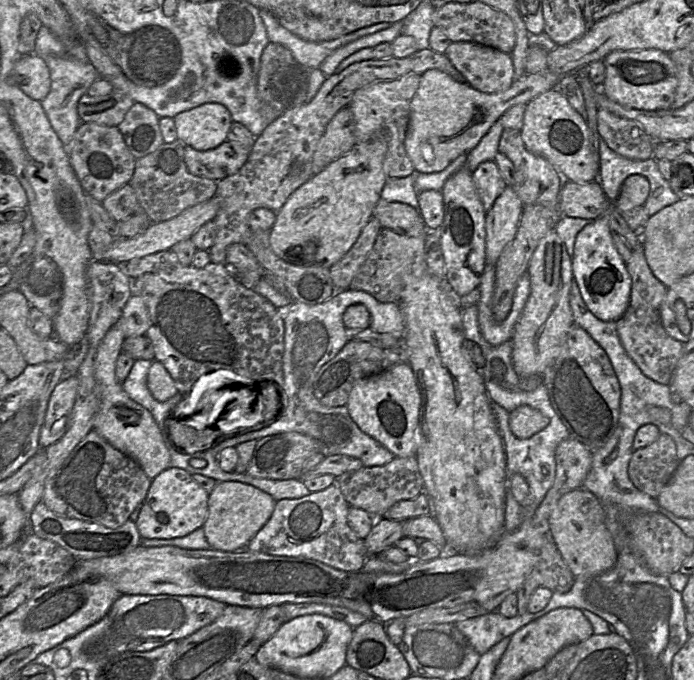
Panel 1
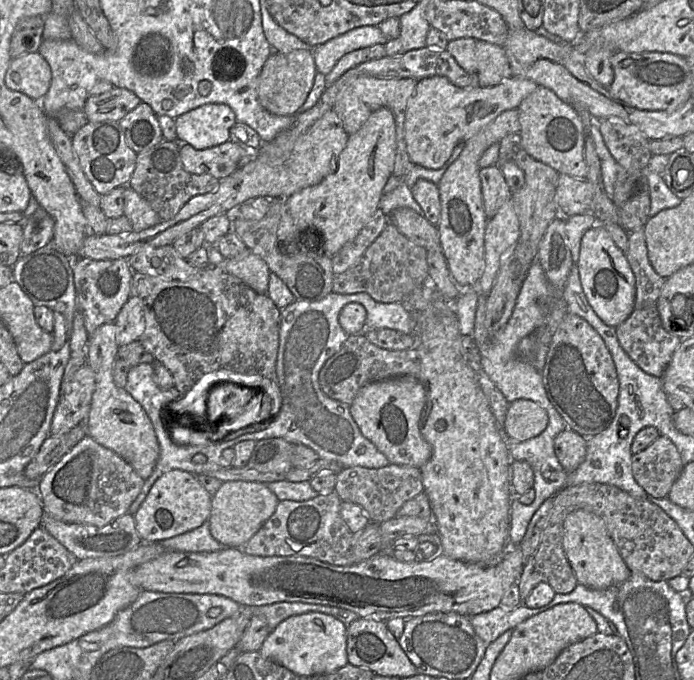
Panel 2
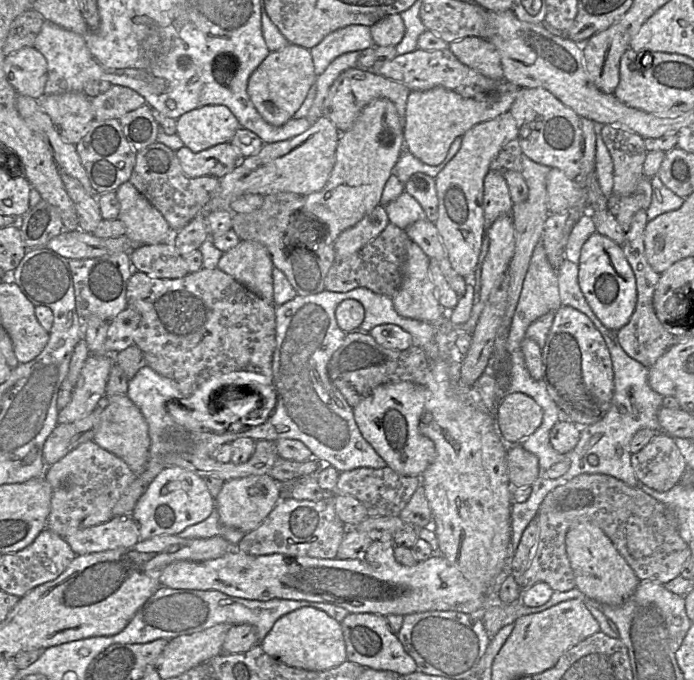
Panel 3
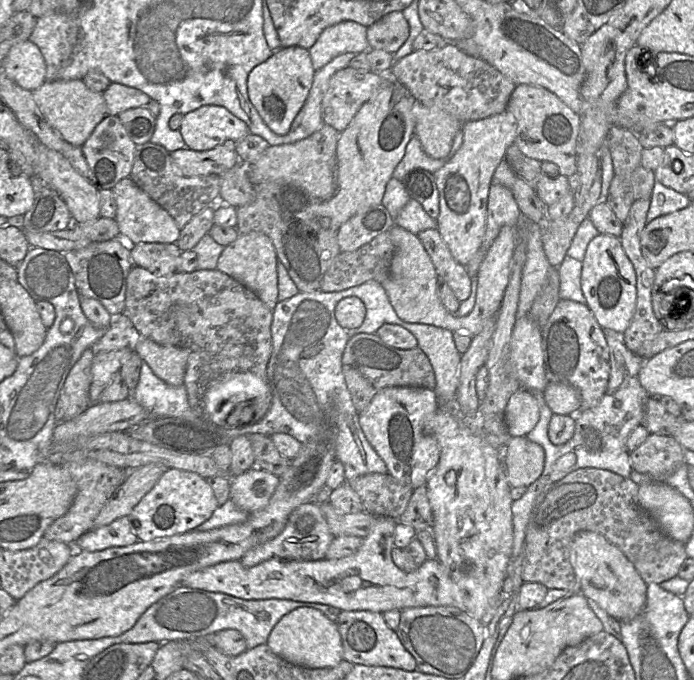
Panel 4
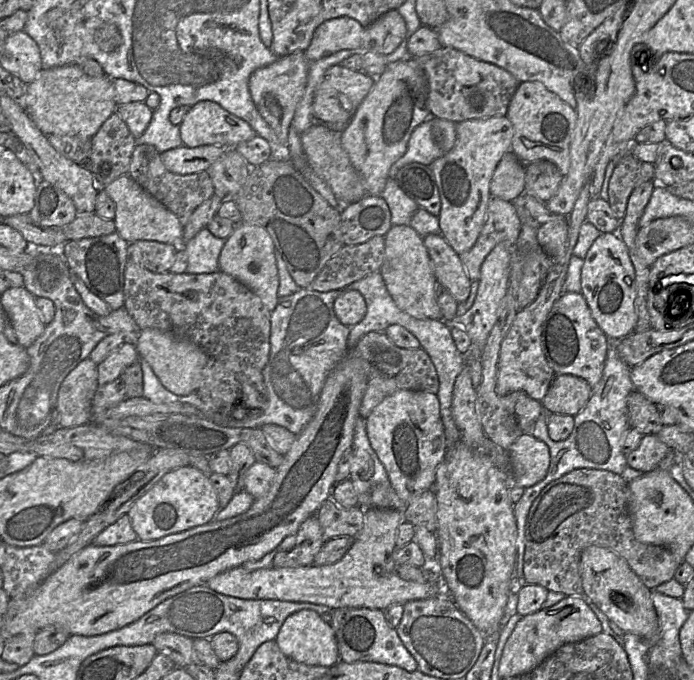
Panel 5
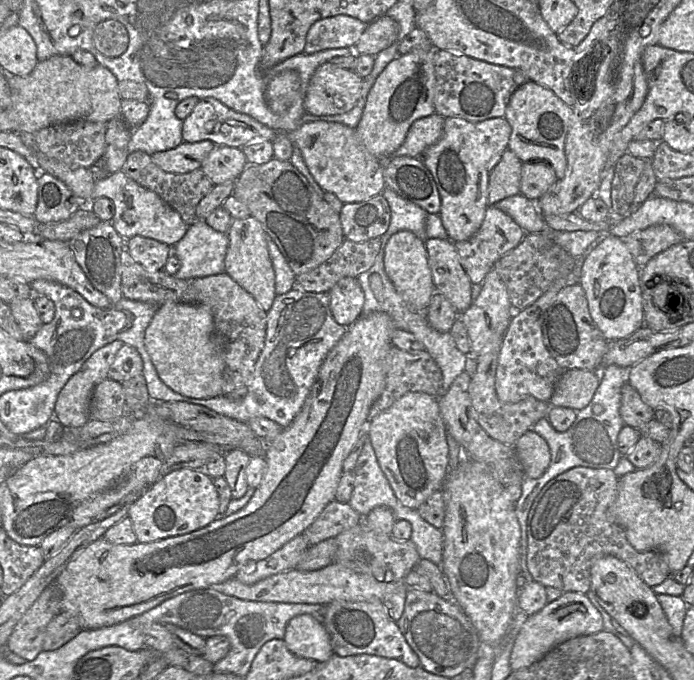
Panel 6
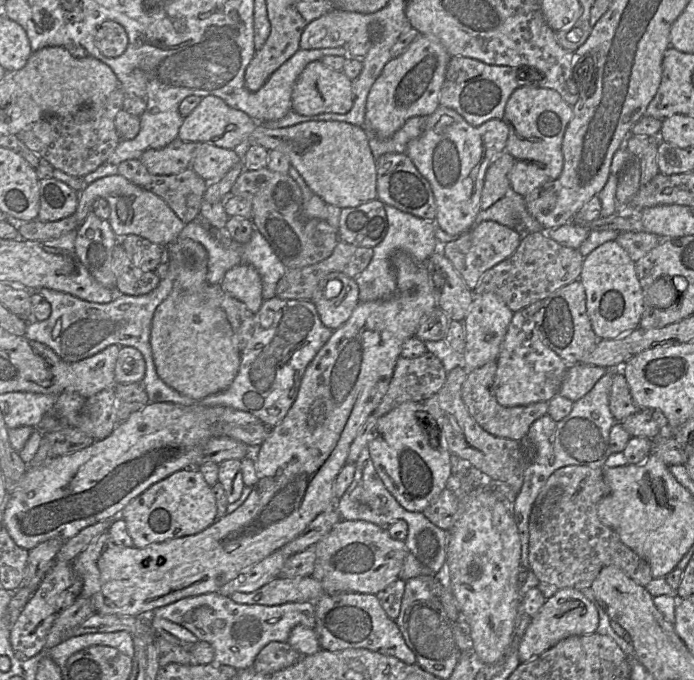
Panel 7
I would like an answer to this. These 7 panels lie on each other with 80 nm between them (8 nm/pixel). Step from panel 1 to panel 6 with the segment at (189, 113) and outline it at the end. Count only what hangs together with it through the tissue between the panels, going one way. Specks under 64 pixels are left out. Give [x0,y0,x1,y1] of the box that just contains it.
[182,97,277,148]

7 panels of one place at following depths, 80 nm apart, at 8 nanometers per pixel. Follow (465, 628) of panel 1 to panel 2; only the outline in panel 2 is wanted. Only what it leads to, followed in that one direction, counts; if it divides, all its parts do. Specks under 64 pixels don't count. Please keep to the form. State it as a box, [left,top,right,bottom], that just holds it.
[470,603,546,644]

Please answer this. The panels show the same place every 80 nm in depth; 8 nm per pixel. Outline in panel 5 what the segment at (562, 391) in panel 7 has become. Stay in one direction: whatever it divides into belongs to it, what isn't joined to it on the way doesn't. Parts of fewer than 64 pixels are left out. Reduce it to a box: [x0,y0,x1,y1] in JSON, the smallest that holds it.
[541,374,593,417]

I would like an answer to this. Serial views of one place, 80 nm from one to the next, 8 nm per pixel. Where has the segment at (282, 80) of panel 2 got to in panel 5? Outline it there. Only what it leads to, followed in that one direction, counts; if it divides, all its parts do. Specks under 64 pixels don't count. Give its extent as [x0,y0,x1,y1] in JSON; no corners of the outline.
[249,51,309,146]

